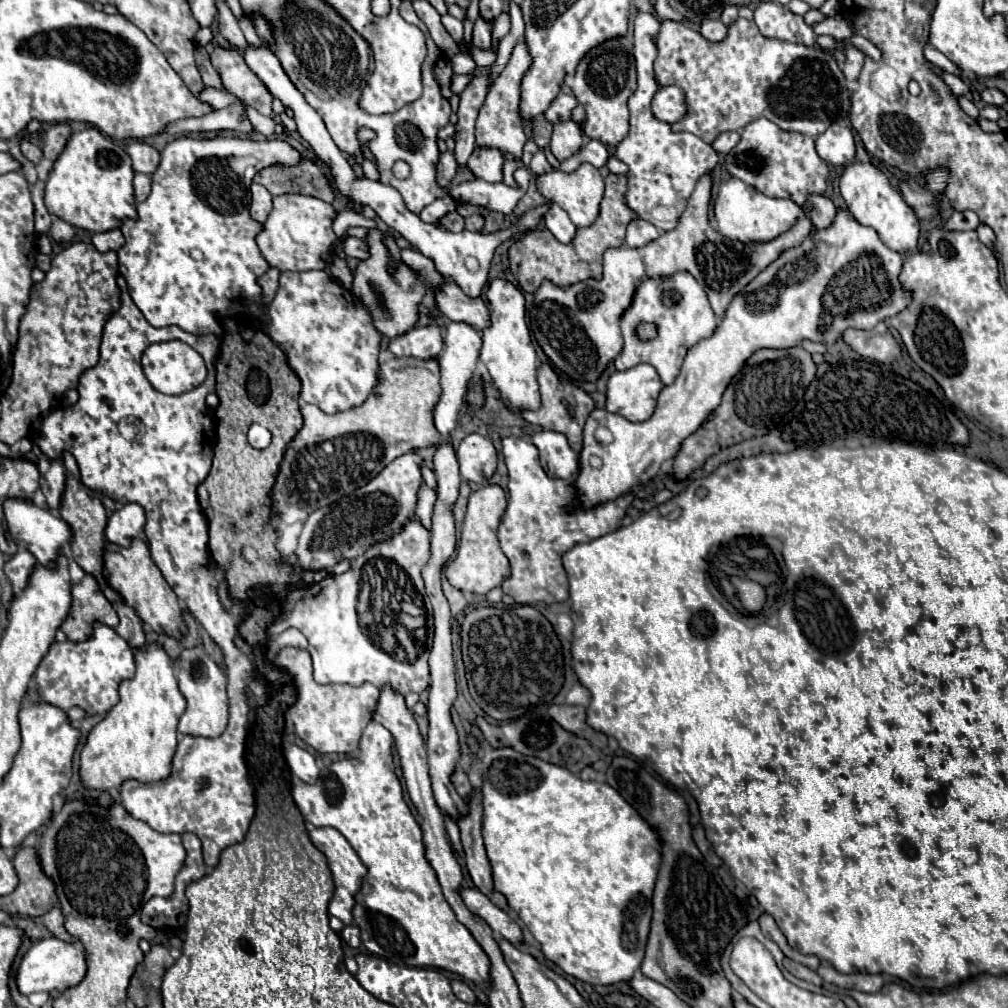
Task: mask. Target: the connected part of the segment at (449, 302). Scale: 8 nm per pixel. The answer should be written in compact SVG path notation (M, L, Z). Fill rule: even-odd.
M453 281L439 285L439 289L435 291L435 303L437 309L451 321L465 321L479 331L489 325L489 309L481 301L481 297L465 297L465 293Z

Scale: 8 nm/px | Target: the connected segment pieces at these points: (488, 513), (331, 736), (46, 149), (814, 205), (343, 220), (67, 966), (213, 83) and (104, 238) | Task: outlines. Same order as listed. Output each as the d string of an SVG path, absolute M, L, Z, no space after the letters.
M489 483L469 495L465 521L461 529L461 541L457 547L457 557L451 559L445 567L445 575L453 587L461 591L485 595L493 587L499 587L503 579L509 575L509 561L505 553L501 551L499 539L497 539L497 527L499 527L505 507L507 507L507 499L499 485Z
M283 647L277 653L277 667L281 667L289 677L293 687L297 689L295 703L287 709L293 719L295 733L309 743L319 753L345 753L355 755L359 737L365 725L371 721L373 711L377 707L379 689L371 683L353 687L353 685L319 685L313 679L311 655L309 651L297 647Z
M51 125L47 131L43 131L43 155L45 159L55 161L57 155L63 151L67 139L71 135L71 129L67 125Z
M809 195L803 209L805 209L805 215L809 217L809 221L819 229L829 227L835 217L835 205L825 195Z
M343 207L335 221L333 221L333 231L337 237L343 237L343 231L347 231L347 227L353 227L353 225L361 225L361 227L377 227L377 223L373 219L365 219L363 215L351 211L349 207Z
M47 937L47 939L39 939L37 943L31 945L31 949L23 955L21 965L17 969L17 989L23 995L35 993L35 991L65 991L73 985L77 985L87 971L87 963L85 963L85 953L73 945L73 943L65 943L61 939L55 937Z
M197 47L195 49L195 59L197 59L197 67L199 67L199 73L203 77L203 83L207 87L215 87L215 89L223 89L221 87L221 79L219 79L219 73L213 69L211 61L209 61L209 53L205 51L205 47Z
M111 229L111 231L103 231L103 233L95 233L93 235L93 245L99 251L117 251L121 245L125 243L121 229Z

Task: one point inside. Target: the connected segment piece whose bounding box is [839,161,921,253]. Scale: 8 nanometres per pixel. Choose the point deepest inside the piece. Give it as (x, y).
(872, 200)

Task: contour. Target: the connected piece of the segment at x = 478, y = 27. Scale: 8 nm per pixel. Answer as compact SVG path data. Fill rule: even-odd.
M477 19L475 27L473 27L473 37L471 43L479 49L491 49L491 41L493 41L493 21L487 19Z

